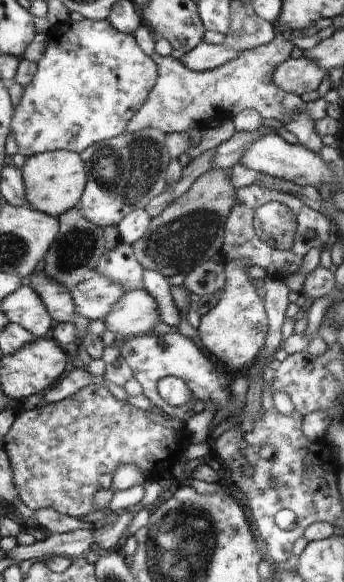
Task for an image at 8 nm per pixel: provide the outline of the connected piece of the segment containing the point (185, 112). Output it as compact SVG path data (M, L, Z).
M274 29L275 37L270 43L239 53L239 57L216 69L196 73L190 71L171 56L162 57L157 53L151 60L157 65L159 76L147 97L147 101L126 127L127 133L137 133L147 127L159 129L165 134L189 133L200 130L209 123L209 119L223 122L232 119L245 109L253 109L262 119L275 119L279 122L287 119L289 113L307 113L311 121L317 123L327 116L327 102L321 97L316 101L305 103L295 93L287 93L273 83L273 71L290 59L294 44L287 33Z

